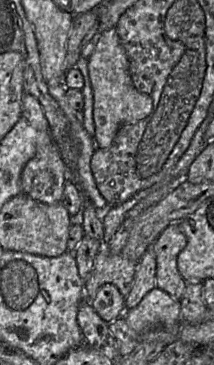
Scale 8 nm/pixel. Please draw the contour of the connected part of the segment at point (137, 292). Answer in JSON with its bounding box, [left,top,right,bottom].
[125,245,156,309]

